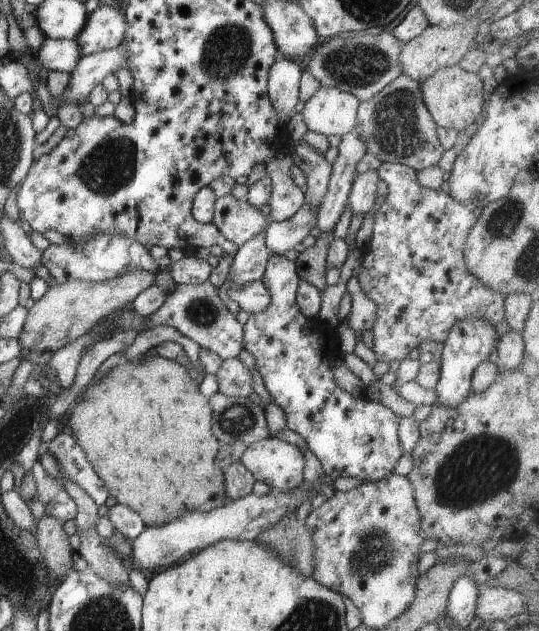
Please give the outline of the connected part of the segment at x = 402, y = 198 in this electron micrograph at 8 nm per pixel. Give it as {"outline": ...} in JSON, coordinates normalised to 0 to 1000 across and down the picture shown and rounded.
{"outline":[[[714,258],[701,276],[718,290],[722,304],[694,339],[692,376],[685,380],[685,396],[673,403],[664,434],[673,466],[699,485],[696,513],[679,536],[699,571],[738,577],[770,555],[777,542],[800,539],[826,544],[837,520],[863,504],[892,504],[917,518],[935,507],[937,471],[892,450],[868,431],[861,415],[863,377],[894,331],[878,320],[848,320],[818,300],[781,298],[774,273],[748,260]]]}

